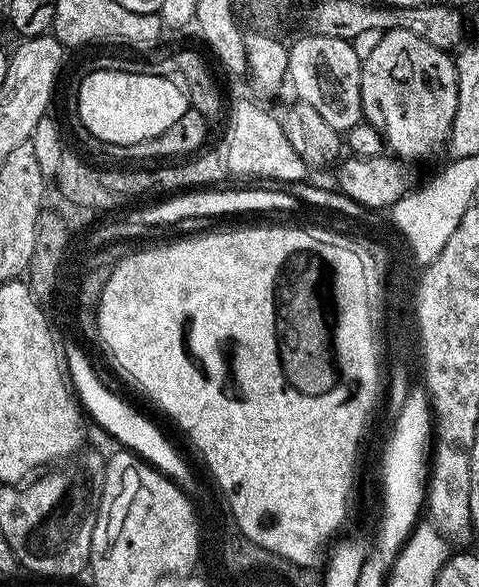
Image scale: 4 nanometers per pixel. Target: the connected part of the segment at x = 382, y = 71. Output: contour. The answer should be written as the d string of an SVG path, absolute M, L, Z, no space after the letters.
M404 30L385 31L380 44L362 63L362 116L382 135L391 155L422 158L437 146L441 147L450 137L457 103L458 68L455 59L447 51L433 47L423 36Z

